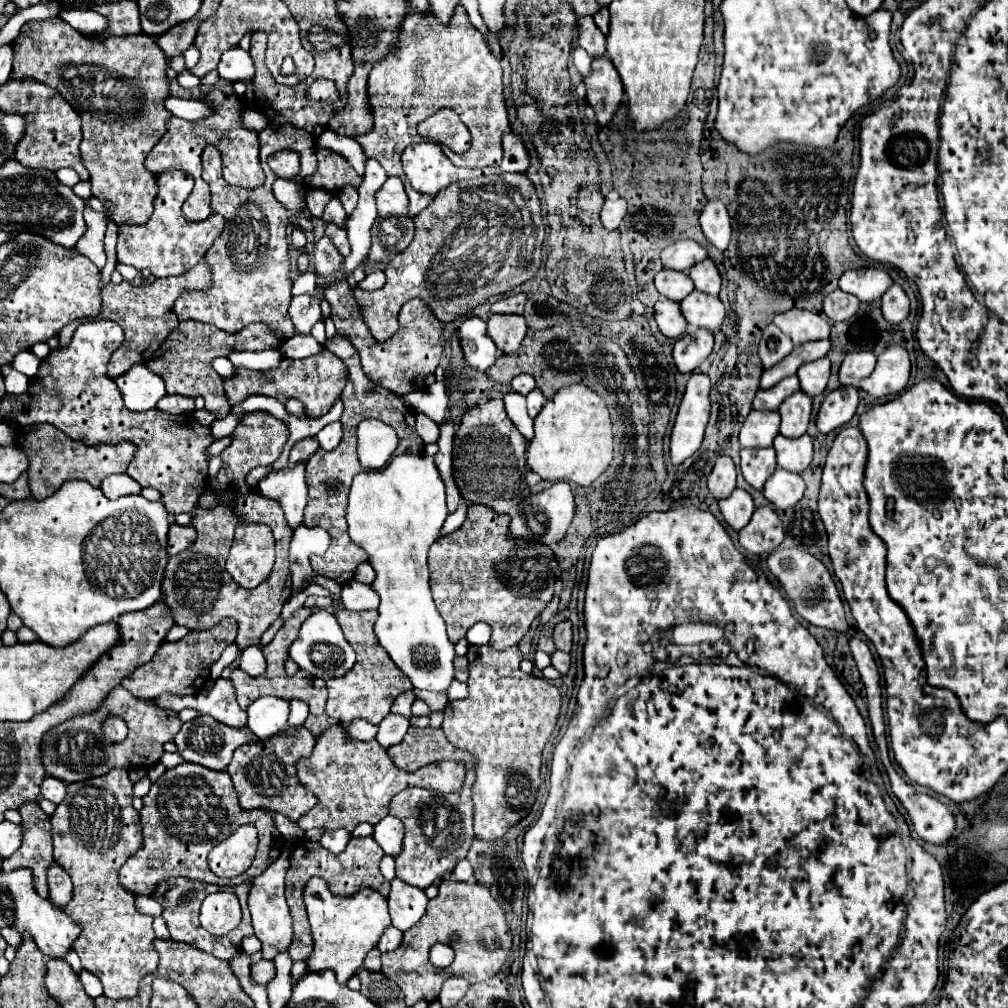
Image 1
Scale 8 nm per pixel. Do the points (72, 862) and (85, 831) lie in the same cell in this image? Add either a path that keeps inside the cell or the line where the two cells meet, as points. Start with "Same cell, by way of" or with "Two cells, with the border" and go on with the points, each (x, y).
Same cell, by way of (79, 848)

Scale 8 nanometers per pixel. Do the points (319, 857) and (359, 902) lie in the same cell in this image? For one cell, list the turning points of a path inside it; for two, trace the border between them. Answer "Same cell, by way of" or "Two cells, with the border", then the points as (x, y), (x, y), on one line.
Two cells, with the border (311, 878), (322, 878), (326, 882), (328, 889), (333, 894), (339, 896), (350, 896), (365, 888), (374, 889)

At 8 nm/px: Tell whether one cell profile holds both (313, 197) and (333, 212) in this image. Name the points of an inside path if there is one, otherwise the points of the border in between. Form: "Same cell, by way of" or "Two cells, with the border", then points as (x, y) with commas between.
Two cells, with the border (320, 219), (324, 207), (326, 207), (326, 205), (332, 200), (332, 197), (335, 197), (336, 195)

